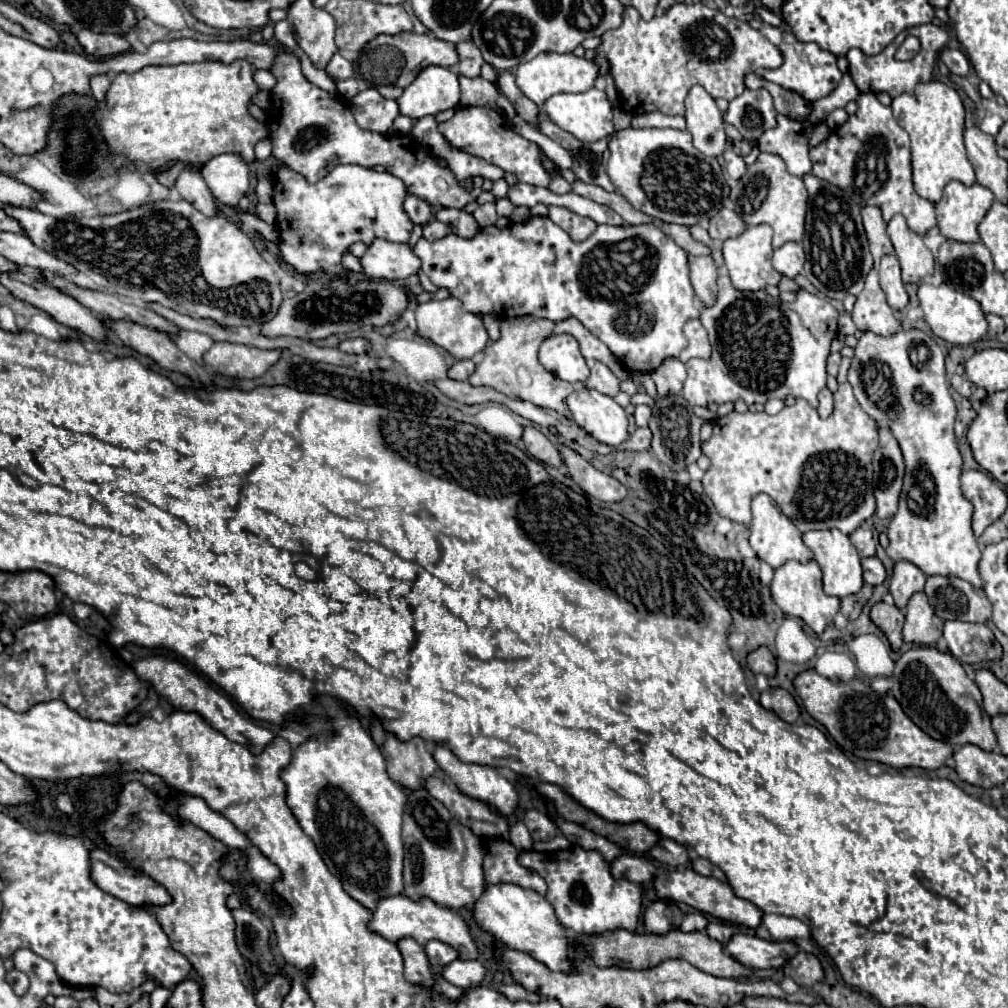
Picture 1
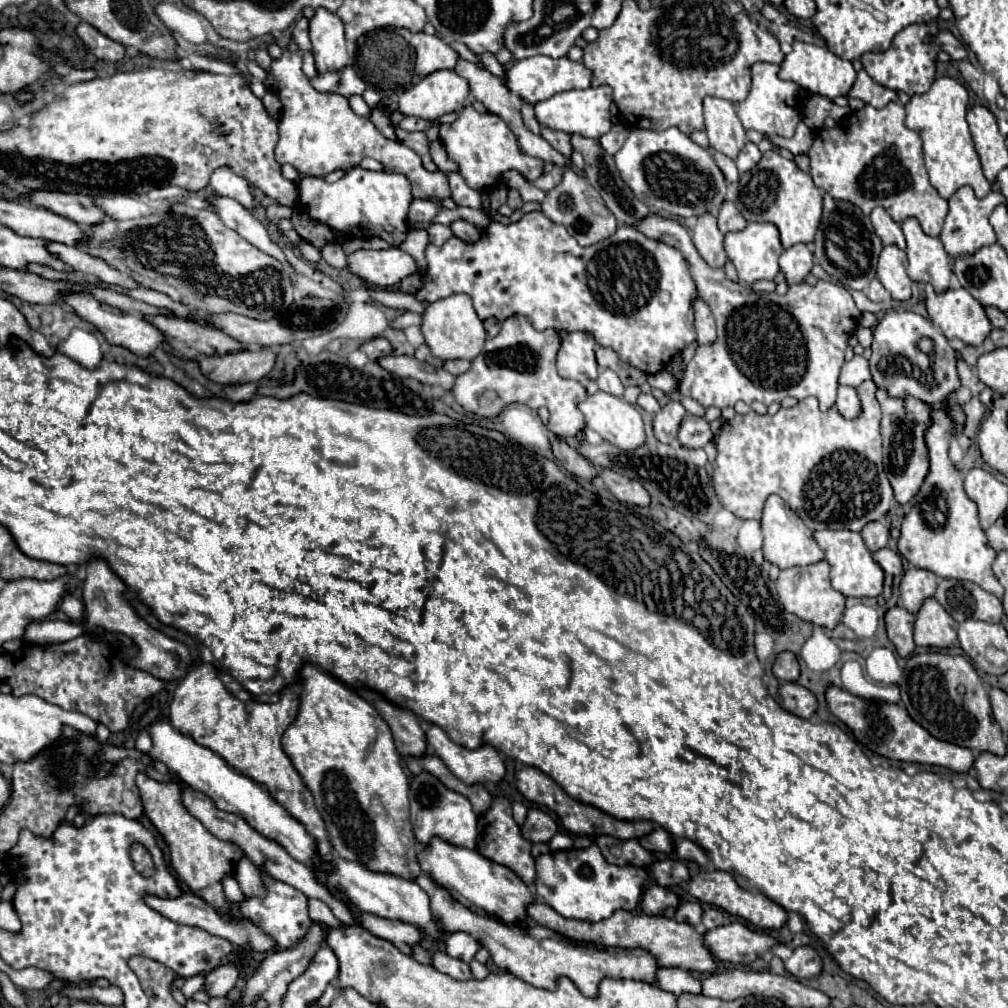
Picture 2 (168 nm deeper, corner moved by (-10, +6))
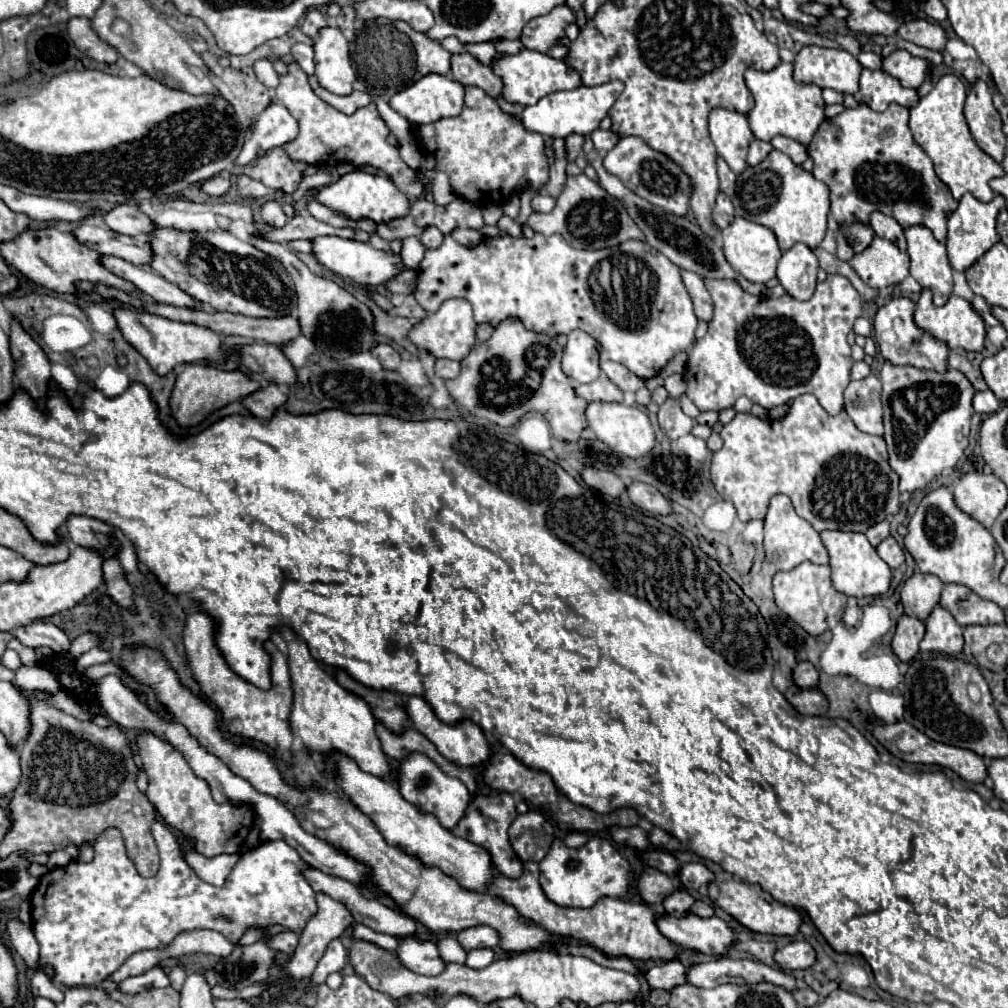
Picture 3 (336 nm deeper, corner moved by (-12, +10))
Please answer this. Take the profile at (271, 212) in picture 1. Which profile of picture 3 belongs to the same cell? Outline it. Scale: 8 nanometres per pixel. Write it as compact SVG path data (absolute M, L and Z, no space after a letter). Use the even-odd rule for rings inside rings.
M268 201L268 203L262 205L262 219L264 219L268 225L284 225L288 217L284 215L280 203Z

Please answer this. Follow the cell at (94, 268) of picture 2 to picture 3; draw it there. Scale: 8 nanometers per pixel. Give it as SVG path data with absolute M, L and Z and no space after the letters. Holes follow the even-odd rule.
M104 257L104 267L114 273L116 277L122 277L130 283L134 283L140 291L144 291L148 297L156 299L164 305L174 307L188 307L188 309L200 309L202 303L192 299L188 293L184 293L178 285L166 281L158 273L150 269L140 269L138 265L128 265L128 261L120 261L118 257Z

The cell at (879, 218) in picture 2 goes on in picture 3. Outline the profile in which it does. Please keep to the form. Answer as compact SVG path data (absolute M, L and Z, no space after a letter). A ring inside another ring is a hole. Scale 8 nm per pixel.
M874 211L870 215L870 227L874 229L874 233L882 239L892 241L900 251L906 251L906 239L904 239L904 229L898 225L896 219Z

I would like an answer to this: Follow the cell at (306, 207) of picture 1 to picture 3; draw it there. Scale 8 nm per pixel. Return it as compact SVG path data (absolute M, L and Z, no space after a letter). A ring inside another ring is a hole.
M360 171L348 173L344 177L340 177L338 181L334 181L332 185L322 187L316 193L316 201L348 215L350 219L366 217L366 219L372 219L374 223L386 223L386 221L392 221L392 219L406 217L408 209L410 209L408 197L404 197L404 193L400 193L396 189L396 185L384 173L378 173L378 175L360 173Z

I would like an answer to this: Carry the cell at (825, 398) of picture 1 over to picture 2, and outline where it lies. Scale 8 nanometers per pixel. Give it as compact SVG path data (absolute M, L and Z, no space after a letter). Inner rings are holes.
M844 385L838 387L836 409L846 419L854 419L860 413L860 401L858 401L858 393L854 387L844 387Z

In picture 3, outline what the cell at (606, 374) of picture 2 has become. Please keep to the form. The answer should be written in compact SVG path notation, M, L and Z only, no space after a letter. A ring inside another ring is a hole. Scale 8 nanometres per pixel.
M604 375L588 385L576 385L574 391L578 397L586 399L588 403L592 403L592 401L622 403L624 401L624 393L620 393L620 389L616 389L616 385L612 385L612 381L608 381L608 377L604 377Z

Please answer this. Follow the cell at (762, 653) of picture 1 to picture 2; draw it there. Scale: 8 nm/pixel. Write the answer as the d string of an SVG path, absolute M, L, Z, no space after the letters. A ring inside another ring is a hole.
M790 651L778 653L776 659L774 659L774 665L772 665L772 671L774 671L774 675L776 675L780 681L796 681L798 675L800 675L796 655L790 653Z

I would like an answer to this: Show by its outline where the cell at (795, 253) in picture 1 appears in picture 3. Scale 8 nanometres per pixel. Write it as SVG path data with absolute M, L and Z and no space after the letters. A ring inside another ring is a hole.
M796 243L792 249L782 253L776 277L790 297L808 301L816 289L816 273L818 257L808 245Z

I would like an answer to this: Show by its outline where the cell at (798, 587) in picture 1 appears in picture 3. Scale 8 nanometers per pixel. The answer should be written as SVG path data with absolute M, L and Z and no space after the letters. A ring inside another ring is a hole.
M810 561L800 563L792 571L780 571L774 575L774 599L776 605L806 633L812 637L822 635L824 631L836 627L846 609L846 595L838 593L830 581L830 567L828 565L814 565Z

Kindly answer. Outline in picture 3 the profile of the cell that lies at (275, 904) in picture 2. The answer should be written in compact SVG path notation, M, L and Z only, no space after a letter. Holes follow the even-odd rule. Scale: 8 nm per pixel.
M156 823L152 827L152 835L160 845L160 869L150 879L136 873L132 861L126 857L122 835L116 829L108 829L96 839L96 855L92 863L68 863L66 867L56 867L40 877L36 893L32 893L32 929L40 945L40 963L56 969L56 983L68 987L102 983L132 953L164 949L182 931L212 929L222 933L230 943L238 943L248 929L272 923L280 923L292 931L302 931L316 915L316 893L302 875L310 865L304 863L286 841L264 841L242 853L226 883L216 887L194 873L194 869L186 863L176 837L166 825Z

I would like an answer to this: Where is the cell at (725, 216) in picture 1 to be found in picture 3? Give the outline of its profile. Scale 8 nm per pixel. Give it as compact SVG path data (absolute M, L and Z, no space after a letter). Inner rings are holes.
M718 193L716 205L714 205L714 209L712 209L712 219L714 219L714 223L718 225L718 229L724 229L724 227L730 225L732 217L734 217L734 207L732 207L730 197L724 195L724 193Z

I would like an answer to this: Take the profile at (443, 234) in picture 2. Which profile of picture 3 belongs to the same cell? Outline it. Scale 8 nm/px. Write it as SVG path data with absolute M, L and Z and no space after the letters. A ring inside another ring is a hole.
M428 227L422 237L420 237L420 243L426 247L426 249L436 249L440 247L440 241L444 239L444 235L436 229L436 227Z

